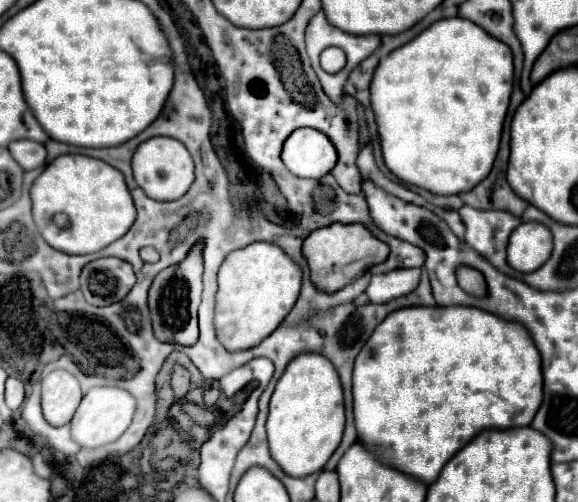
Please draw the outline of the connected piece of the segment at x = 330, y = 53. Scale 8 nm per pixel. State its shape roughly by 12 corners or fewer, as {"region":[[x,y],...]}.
{"region":[[332,46],[320,54],[326,72],[338,72],[346,62],[340,48]]}

